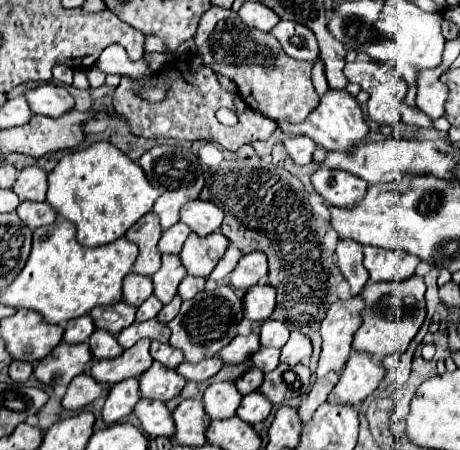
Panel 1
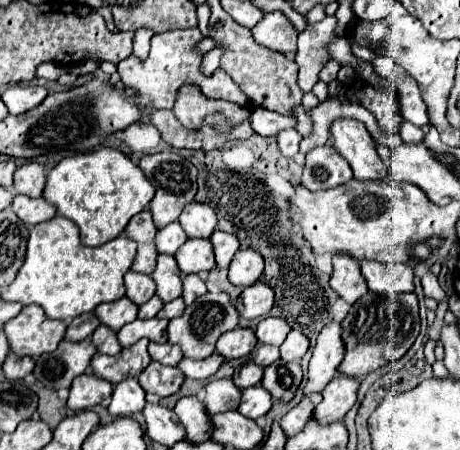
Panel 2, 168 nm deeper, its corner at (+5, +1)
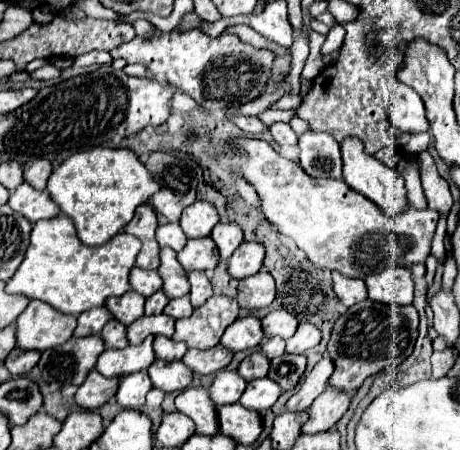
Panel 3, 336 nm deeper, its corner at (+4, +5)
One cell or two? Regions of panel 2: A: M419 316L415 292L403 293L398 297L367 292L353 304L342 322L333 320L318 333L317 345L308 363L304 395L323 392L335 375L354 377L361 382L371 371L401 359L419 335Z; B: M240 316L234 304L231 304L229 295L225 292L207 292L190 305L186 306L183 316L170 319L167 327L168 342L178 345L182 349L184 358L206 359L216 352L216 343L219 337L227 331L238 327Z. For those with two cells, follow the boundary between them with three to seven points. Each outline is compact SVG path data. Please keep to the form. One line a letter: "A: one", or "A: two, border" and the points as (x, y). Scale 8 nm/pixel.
A: two, border (341, 322), (340, 328), (344, 356), (336, 367), (338, 373)
B: one

